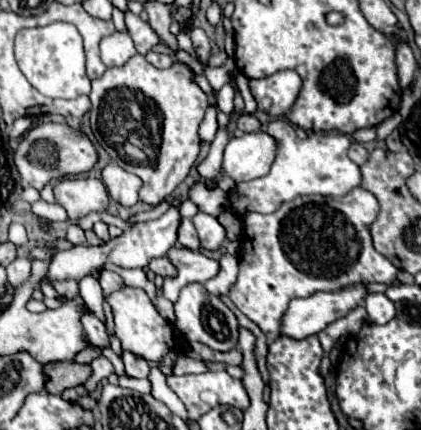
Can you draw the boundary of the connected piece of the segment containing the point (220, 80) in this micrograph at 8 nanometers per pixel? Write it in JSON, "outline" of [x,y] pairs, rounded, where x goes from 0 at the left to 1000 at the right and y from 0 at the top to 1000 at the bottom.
{"outline":[[[539,133],[539,142],[525,156],[487,156],[487,179],[496,184],[501,202],[520,212],[534,193],[549,193],[549,165],[558,160],[558,142]]]}

